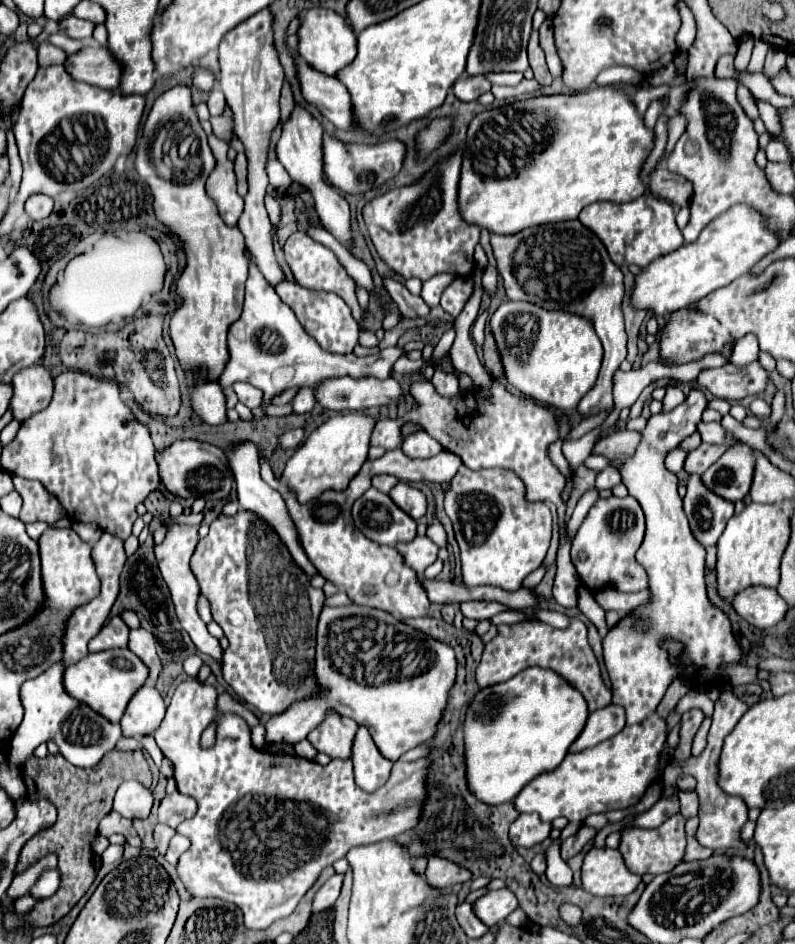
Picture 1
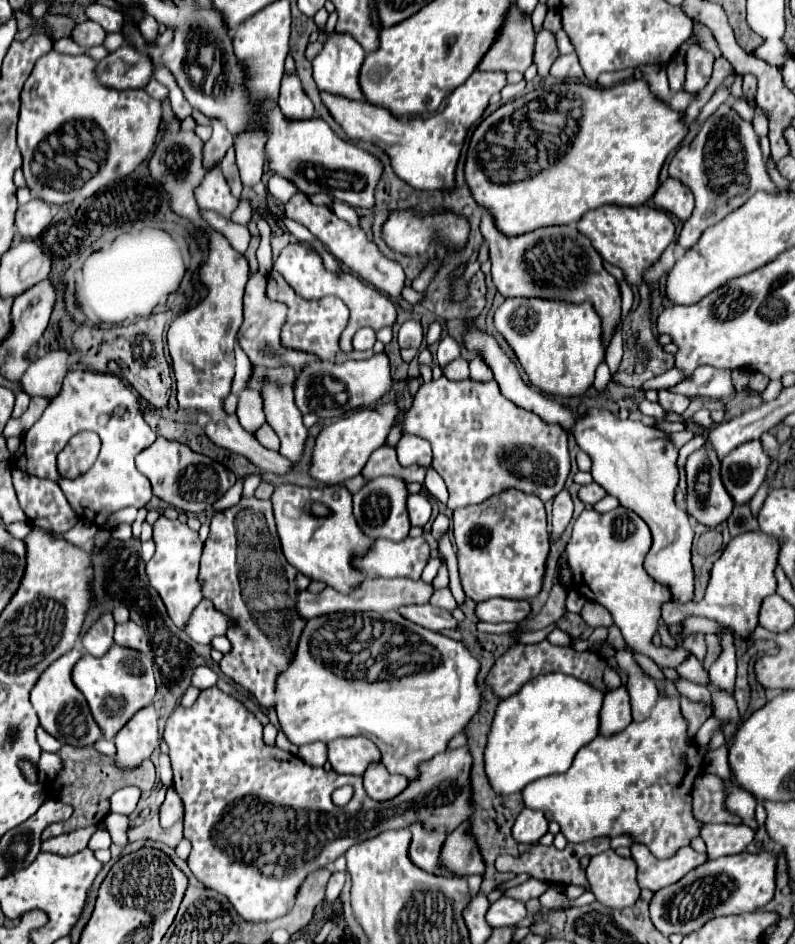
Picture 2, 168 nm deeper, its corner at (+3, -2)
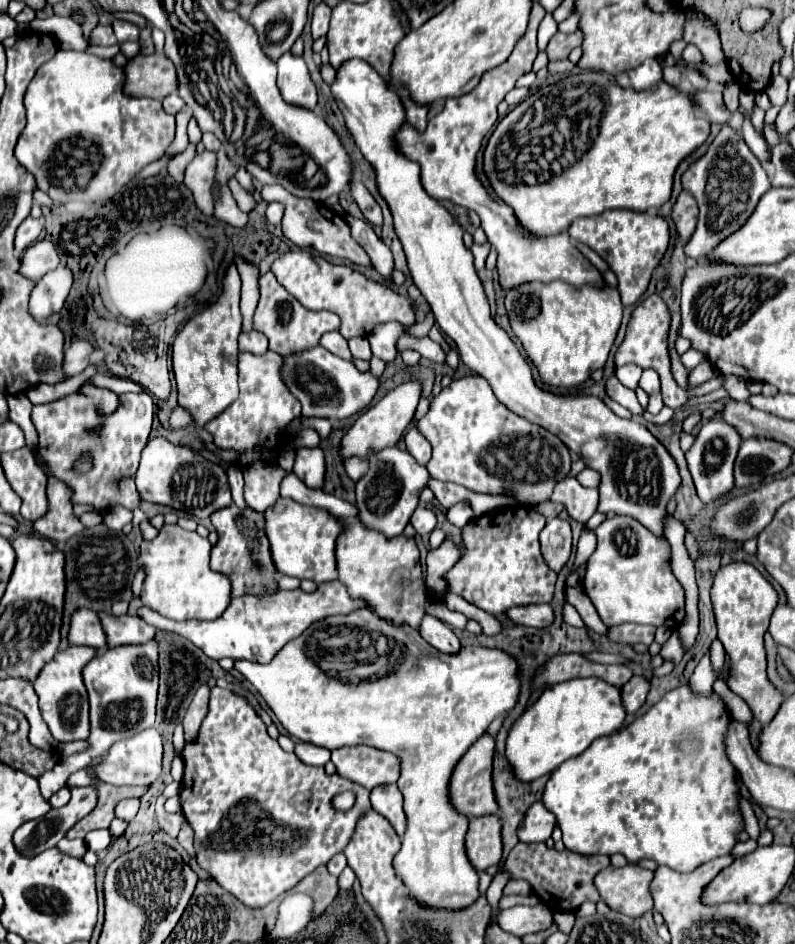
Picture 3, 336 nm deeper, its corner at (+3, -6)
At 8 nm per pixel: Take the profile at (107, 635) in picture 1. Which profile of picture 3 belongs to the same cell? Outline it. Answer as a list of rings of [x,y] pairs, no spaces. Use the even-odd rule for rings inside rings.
[[[78,609],[72,615],[68,639],[72,645],[86,645],[86,647],[94,647],[98,651],[104,651],[108,647],[100,617],[92,609]]]

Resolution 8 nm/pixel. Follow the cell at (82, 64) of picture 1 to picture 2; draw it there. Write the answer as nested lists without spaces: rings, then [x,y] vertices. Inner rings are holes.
[[[124,43],[96,67],[100,83],[114,89],[144,89],[154,75],[154,63],[146,53]]]

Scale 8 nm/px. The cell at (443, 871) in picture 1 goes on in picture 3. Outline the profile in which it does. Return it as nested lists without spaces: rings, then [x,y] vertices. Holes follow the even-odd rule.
[[[498,815],[472,817],[466,833],[466,853],[476,871],[498,865],[502,855]]]

